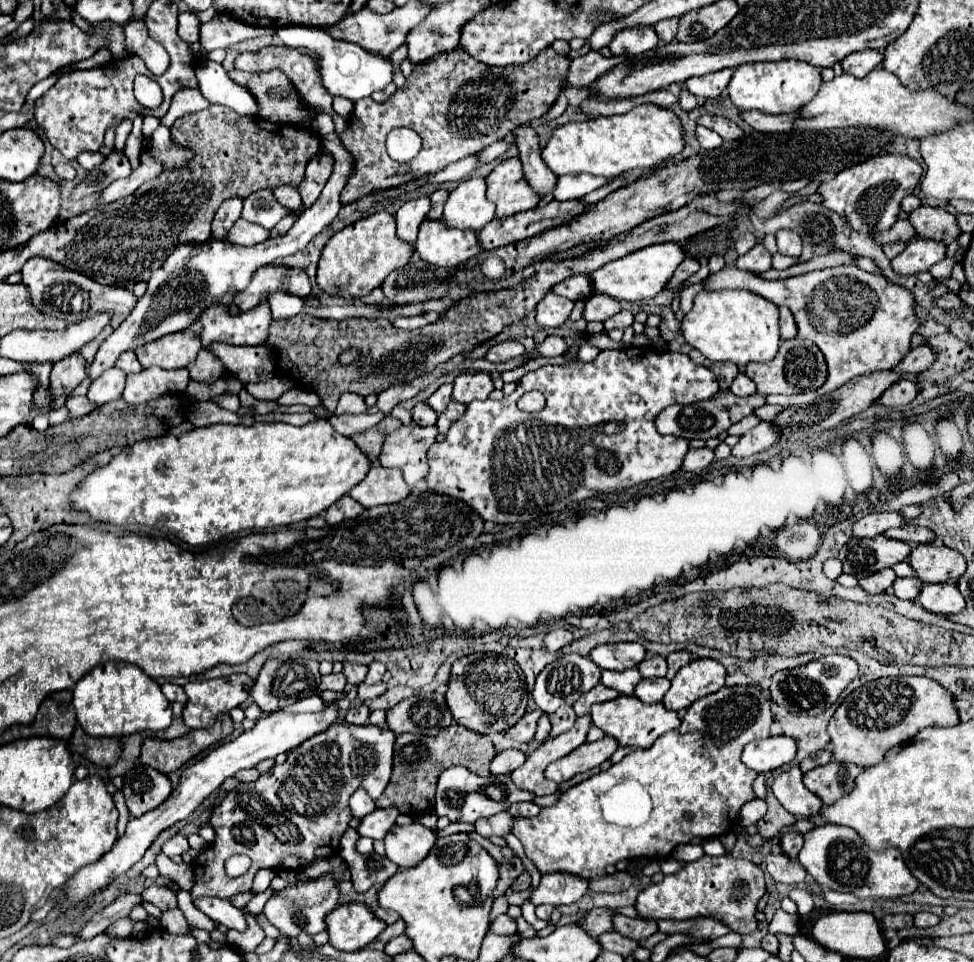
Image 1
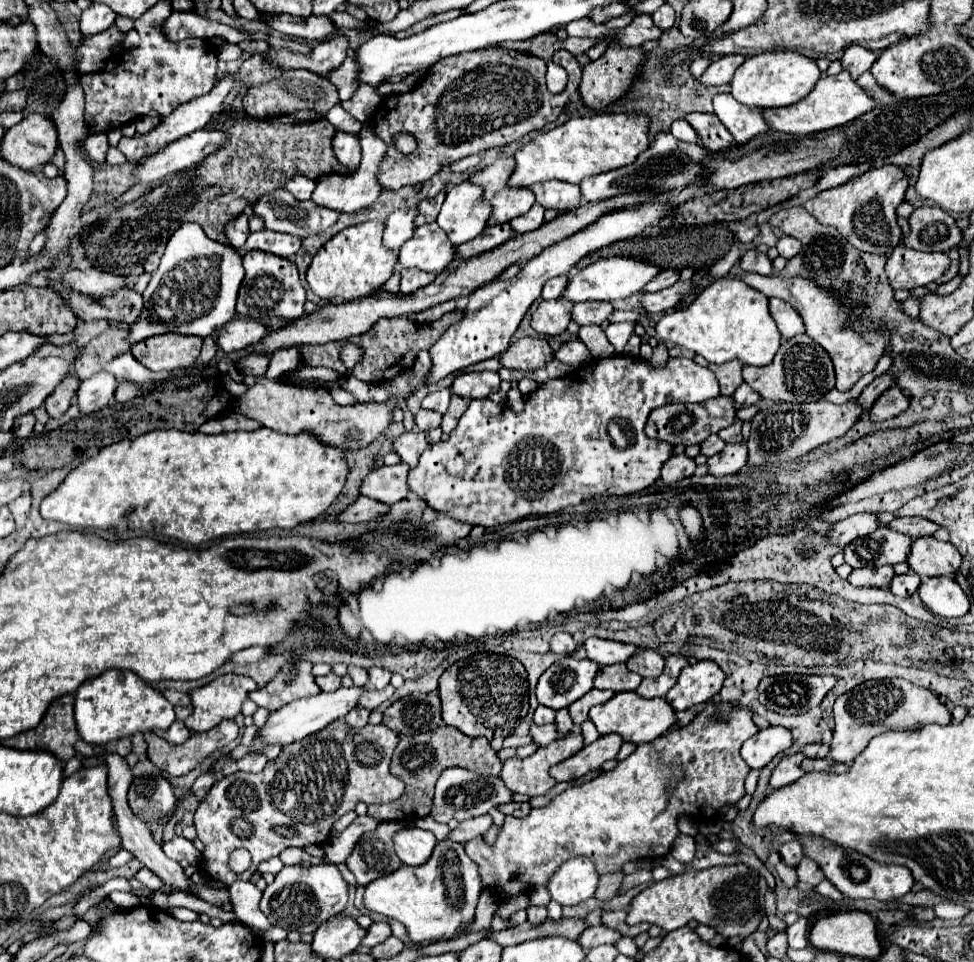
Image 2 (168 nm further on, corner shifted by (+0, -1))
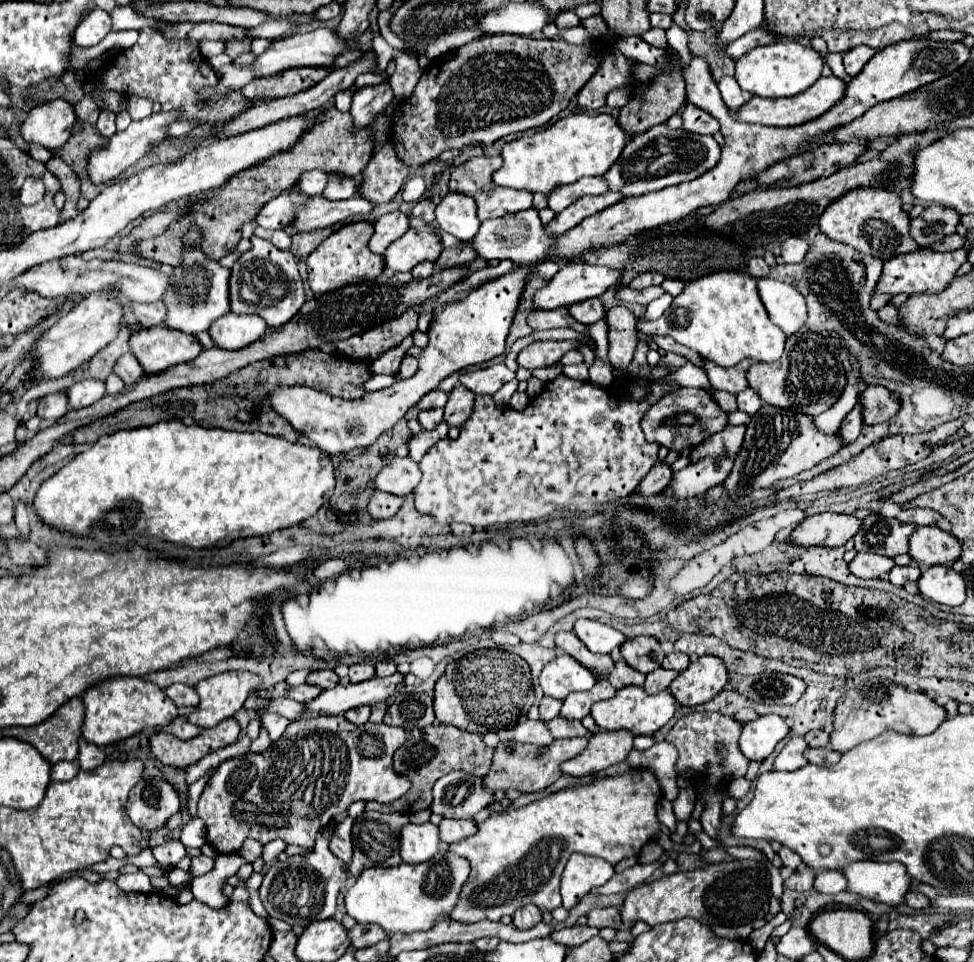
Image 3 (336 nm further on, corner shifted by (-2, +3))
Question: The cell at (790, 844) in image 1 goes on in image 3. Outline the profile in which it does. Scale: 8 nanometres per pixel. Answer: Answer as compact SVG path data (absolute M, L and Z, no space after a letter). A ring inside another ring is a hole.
M780 848L778 856L780 856L780 860L782 860L782 866L784 866L784 868L796 870L796 868L802 864L802 858L800 858L796 852L788 850L788 848Z

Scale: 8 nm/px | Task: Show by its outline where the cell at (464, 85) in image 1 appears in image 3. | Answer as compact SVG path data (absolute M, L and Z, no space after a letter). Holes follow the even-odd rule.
M502 34L502 36L486 36L486 38L480 38L480 40L474 40L474 42L468 42L464 44L462 48L458 50L452 50L448 54L442 54L440 58L434 58L430 62L430 66L424 70L418 86L414 88L412 96L402 104L402 118L398 122L392 124L392 140L396 142L396 152L400 154L400 158L404 158L404 162L408 162L410 166L420 166L420 164L426 164L434 158L438 158L444 150L450 150L450 148L456 148L456 150L462 150L464 146L490 146L494 144L498 138L502 136L508 136L508 134L516 134L516 132L522 132L522 130L530 130L530 128L538 128L538 126L544 126L548 124L558 112L562 112L570 98L592 78L592 74L598 70L600 66L600 60L602 60L602 52L600 48L596 48L594 42L586 42L586 44L570 44L566 40L560 40L560 38L544 38L544 40L534 40L534 38L526 38L526 36L516 36L516 34Z

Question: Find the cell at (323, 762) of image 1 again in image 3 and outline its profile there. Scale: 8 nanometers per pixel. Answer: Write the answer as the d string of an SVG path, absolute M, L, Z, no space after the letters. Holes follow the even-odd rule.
M304 716L288 724L280 740L276 740L268 750L254 754L246 752L238 758L224 760L204 786L198 800L198 818L206 824L208 842L220 854L238 852L246 838L256 838L262 844L270 840L284 840L286 844L296 844L302 848L312 848L316 834L340 812L356 800L376 800L392 802L404 796L410 788L408 778L398 776L392 770L394 752L406 742L406 732L388 724L356 726L344 716Z

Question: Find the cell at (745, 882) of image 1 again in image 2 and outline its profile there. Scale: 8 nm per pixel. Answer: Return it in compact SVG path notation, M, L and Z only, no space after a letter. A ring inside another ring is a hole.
M746 864L716 866L702 872L694 870L688 874L670 876L662 882L644 888L632 900L626 922L630 926L648 922L664 928L666 932L672 932L676 928L686 926L690 920L696 920L700 924L712 926L724 938L732 938L732 936L746 938L760 924L762 910L764 910L764 894L766 894L764 878L752 868L748 868Z

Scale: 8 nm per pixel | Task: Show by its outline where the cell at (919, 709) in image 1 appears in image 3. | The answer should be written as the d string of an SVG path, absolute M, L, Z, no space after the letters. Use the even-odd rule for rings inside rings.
M872 682L866 686L858 686L848 690L836 704L834 710L834 730L830 734L830 746L844 754L858 746L860 742L872 740L880 736L884 730L896 730L902 734L932 734L946 720L946 710L930 700L922 692L910 692L894 682Z

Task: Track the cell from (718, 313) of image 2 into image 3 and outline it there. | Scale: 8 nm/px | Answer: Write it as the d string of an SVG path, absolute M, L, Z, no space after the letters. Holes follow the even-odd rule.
M714 272L688 282L658 320L638 318L636 328L648 338L670 336L718 366L736 366L744 358L774 362L782 356L786 342L784 332L772 324L764 310L756 290L756 280L740 272Z

